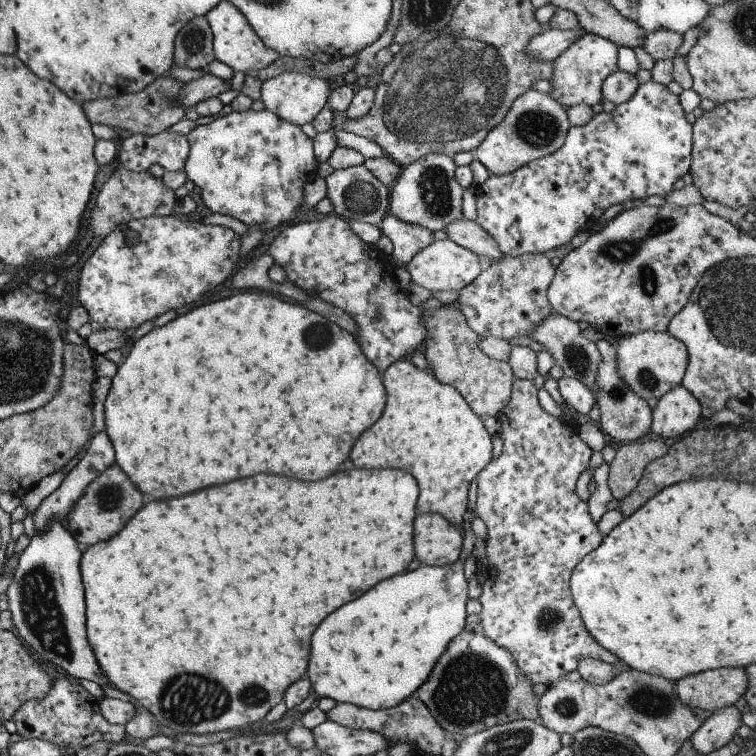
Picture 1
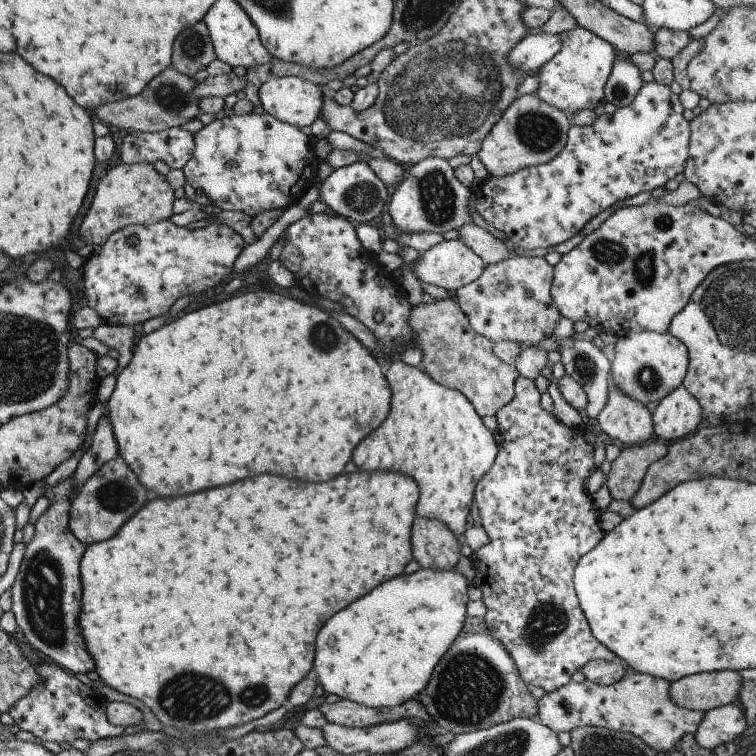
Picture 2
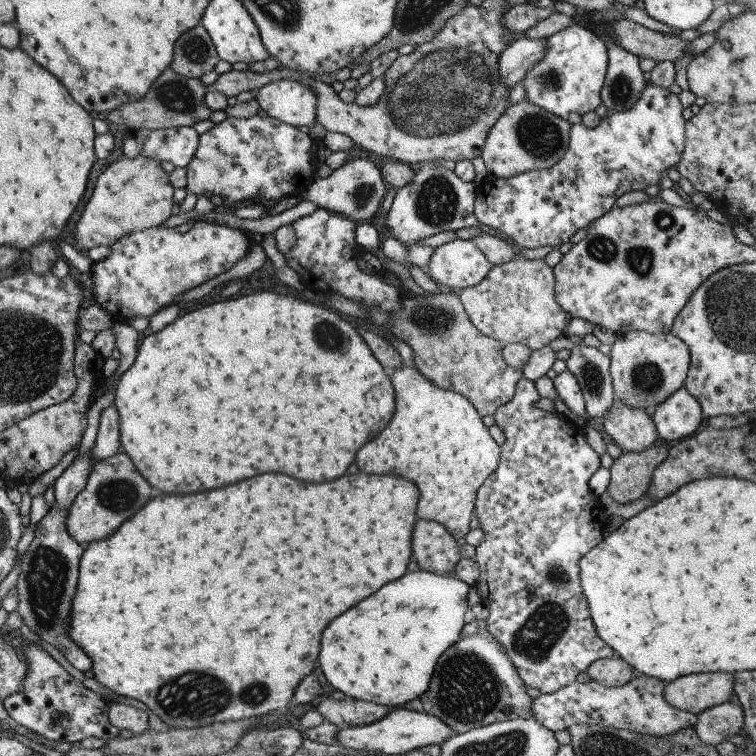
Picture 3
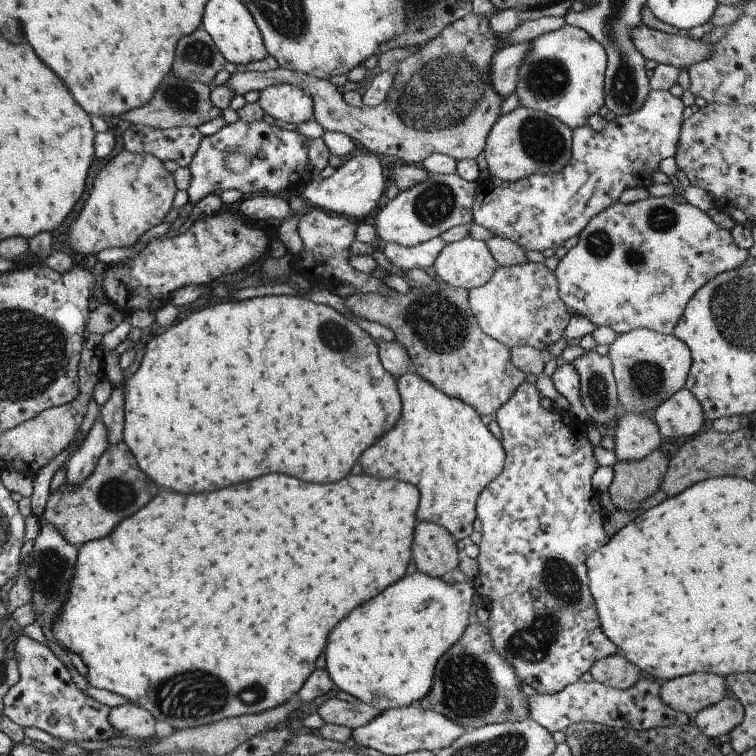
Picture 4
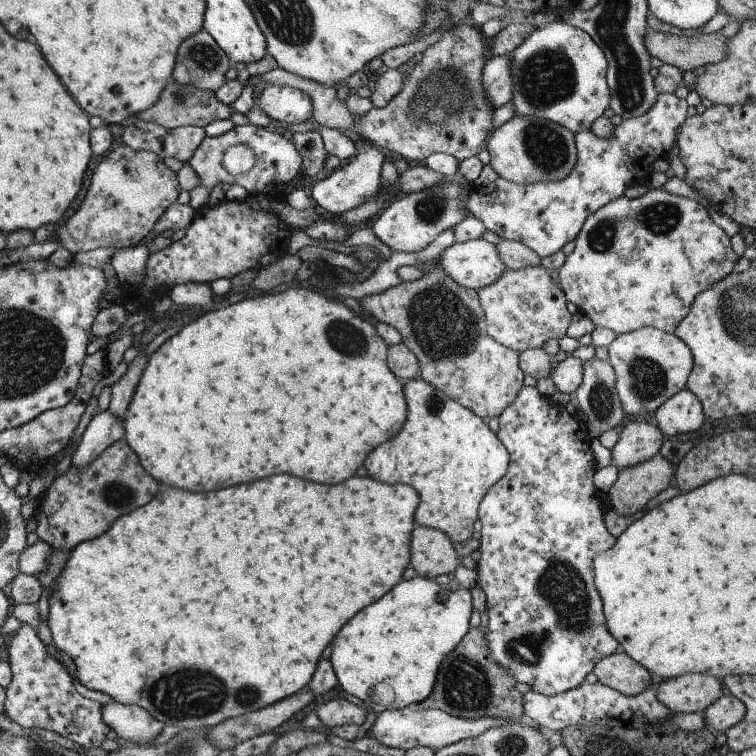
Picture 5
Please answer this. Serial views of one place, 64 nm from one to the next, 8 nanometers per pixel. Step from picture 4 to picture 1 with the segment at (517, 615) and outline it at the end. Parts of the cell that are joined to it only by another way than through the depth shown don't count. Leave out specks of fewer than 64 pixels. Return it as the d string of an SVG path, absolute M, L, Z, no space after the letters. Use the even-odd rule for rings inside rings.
M512 380L512 388L510 393L510 400L506 406L497 414L497 421L499 421L498 437L503 441L503 448L501 454L491 460L478 474L477 474L477 499L475 506L476 517L481 519L487 527L487 535L485 541L485 556L489 565L495 566L497 576L493 580L489 578L481 578L481 595L477 598L481 605L481 612L478 614L480 626L484 636L490 641L497 644L500 648L507 650L512 654L512 658L521 670L525 677L533 684L541 683L545 686L553 685L557 680L563 679L564 674L573 671L576 668L576 662L589 658L597 661L605 662L612 665L619 670L625 670L625 666L613 654L604 650L585 630L583 622L580 620L580 615L573 607L573 602L570 596L570 575L575 569L575 566L587 555L590 554L602 540L602 536L596 530L596 526L591 522L588 514L588 506L583 503L575 493L575 483L579 475L585 471L589 466L589 460L592 455L591 450L578 438L577 427L560 421L549 414L546 414L538 405L536 396L537 390L534 388L533 382L529 380Z

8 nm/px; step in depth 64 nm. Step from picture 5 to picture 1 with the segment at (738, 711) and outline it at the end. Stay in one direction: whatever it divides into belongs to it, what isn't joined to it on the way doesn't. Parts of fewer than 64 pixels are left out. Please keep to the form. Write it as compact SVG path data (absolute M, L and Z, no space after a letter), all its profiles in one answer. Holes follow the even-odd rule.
M732 705L711 712L710 716L691 734L690 746L699 755L708 755L733 739L741 723L741 715Z

